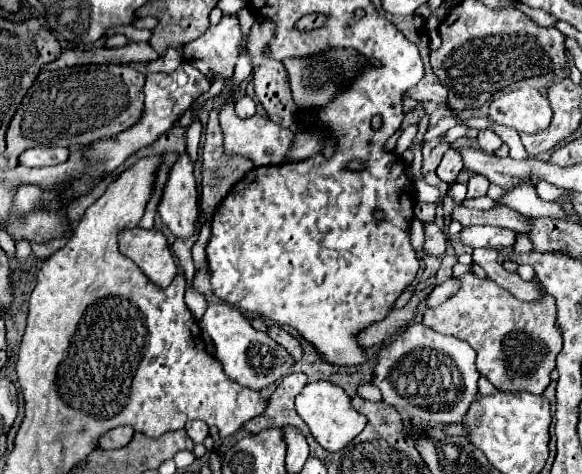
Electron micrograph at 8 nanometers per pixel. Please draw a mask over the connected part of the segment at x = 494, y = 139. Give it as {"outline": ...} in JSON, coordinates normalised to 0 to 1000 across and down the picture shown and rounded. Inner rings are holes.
{"outline":[[[825,276],[821,306],[825,306],[825,319],[832,323],[852,323],[866,306],[866,297],[849,276]]]}

